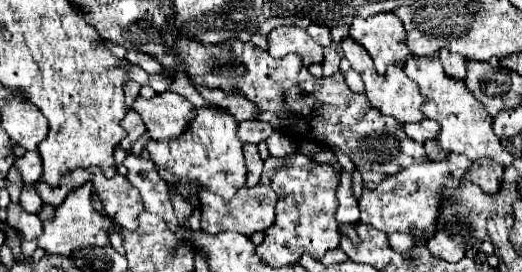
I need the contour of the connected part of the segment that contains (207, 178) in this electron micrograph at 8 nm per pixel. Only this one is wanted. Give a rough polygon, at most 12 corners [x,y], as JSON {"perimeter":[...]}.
{"perimeter":[[198,108],[180,138],[146,146],[178,182],[170,200],[180,224],[194,184],[226,202],[244,186],[246,166],[234,116]]}

